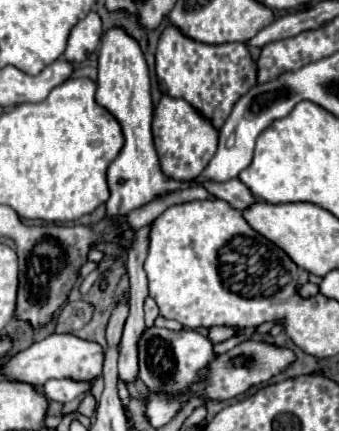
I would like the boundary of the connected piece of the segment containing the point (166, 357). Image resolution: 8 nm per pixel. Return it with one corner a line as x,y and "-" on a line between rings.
147,327
137,343
139,351
139,377
147,385
149,391
165,391
165,393
181,393
197,381
197,371
205,367
213,357
211,341
195,329
181,329
169,331
161,327

